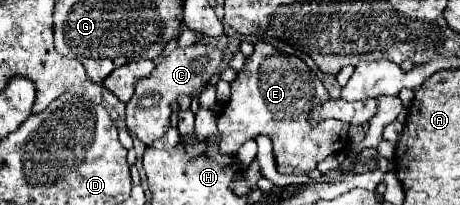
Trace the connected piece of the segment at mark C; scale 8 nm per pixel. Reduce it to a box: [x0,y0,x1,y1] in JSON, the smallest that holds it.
[127,44,225,146]

